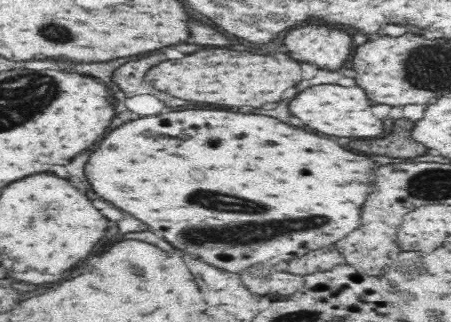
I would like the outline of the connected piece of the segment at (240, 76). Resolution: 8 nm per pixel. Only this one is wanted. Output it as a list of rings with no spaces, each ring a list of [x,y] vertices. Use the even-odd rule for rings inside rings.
[[[203,49],[177,61],[163,61],[145,75],[149,85],[173,97],[223,107],[261,107],[265,103],[281,101],[283,91],[295,87],[301,79],[301,65],[283,53],[253,55],[231,49]]]

